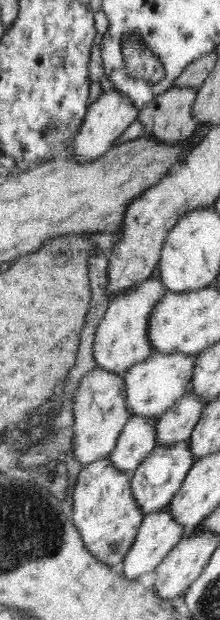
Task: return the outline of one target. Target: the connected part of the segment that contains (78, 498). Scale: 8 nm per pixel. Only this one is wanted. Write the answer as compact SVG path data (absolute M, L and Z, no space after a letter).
M105 458L90 464L84 464L76 475L73 487L72 523L80 533L85 547L98 562L107 566L121 563L135 541L143 513L132 496L130 477L117 471Z

